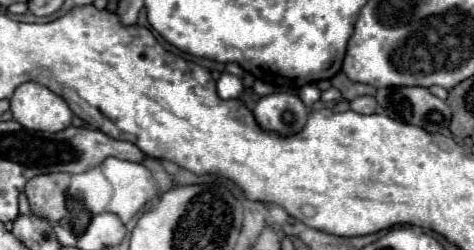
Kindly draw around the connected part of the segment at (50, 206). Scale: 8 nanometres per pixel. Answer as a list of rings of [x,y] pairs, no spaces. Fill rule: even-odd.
[[[41,174],[27,182],[25,192],[31,210],[49,220],[63,220],[67,216],[65,192],[69,188],[69,174]]]

